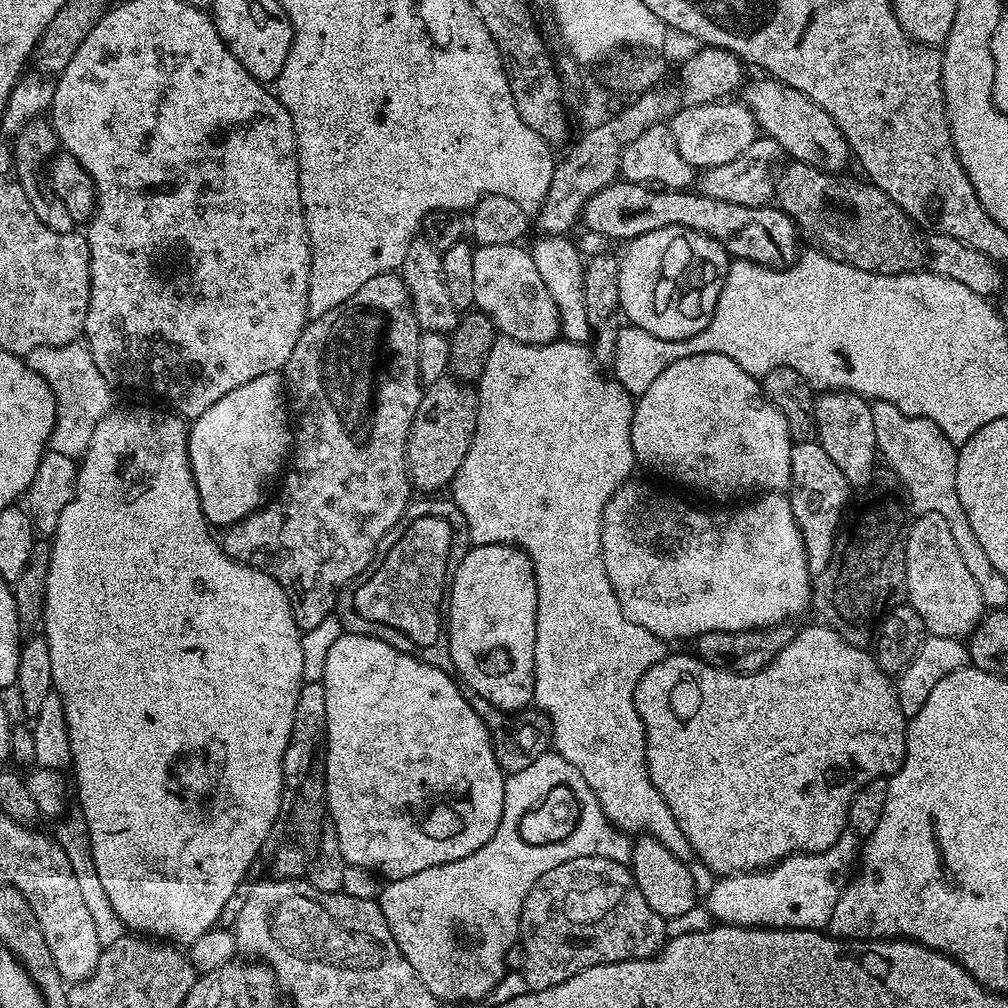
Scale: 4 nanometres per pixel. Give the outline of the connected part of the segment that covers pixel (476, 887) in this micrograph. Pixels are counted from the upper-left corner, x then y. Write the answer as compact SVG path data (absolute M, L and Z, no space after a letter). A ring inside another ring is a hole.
M549 750L542 754L542 758L530 762L530 766L507 773L502 822L498 822L498 830L494 830L494 838L490 838L486 846L474 850L474 854L461 860L446 862L442 866L430 866L430 870L418 870L418 874L410 874L406 878L388 880L380 889L378 903L390 926L394 942L398 942L398 950L402 950L406 962L418 970L418 978L426 982L426 990L430 990L430 994L434 994L441 1002L484 1000L506 975L504 959L517 943L522 902L526 902L526 894L530 894L534 882L538 882L542 874L550 874L554 866L562 866L562 862L570 862L570 858L579 856L610 858L610 862L631 865L632 845L629 833L621 832L608 821L594 790L586 786L586 778L582 778L582 774L578 774L578 770L574 770L566 758ZM555 787L568 787L573 791L580 803L580 817L568 837L550 845L531 845L519 836L519 820Z

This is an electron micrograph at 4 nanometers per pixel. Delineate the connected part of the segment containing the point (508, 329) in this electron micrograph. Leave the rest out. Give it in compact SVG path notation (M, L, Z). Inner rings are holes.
M520 244L479 246L474 251L474 306L495 322L497 331L528 345L548 344L561 335L557 304L534 266L534 255Z

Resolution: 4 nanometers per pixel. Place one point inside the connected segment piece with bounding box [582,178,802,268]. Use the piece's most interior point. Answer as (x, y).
(623, 211)

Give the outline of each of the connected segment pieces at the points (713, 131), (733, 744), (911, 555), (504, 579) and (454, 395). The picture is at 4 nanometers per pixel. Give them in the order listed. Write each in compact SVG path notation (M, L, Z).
M717 102L699 104L676 112L670 117L670 127L678 154L690 162L693 170L722 166L722 162L734 162L758 138L756 119L751 110L742 102Z
M815 622L809 628L800 628L796 636L790 642L790 646L786 646L778 654L778 658L774 658L774 662L770 662L762 670L751 672L750 674L742 674L741 672L727 672L721 668L710 666L704 660L695 654L689 656L672 656L665 655L664 659L659 660L654 666L650 666L650 670L646 670L646 674L642 674L642 678L638 678L638 686L634 690L634 706L638 710L638 714L644 723L644 737L646 738L646 758L648 759L648 773L654 782L654 786L658 790L658 794L662 794L662 798L666 798L666 806L670 806L670 814L674 814L674 822L678 822L678 826L682 830L682 834L686 834L686 838L690 838L690 846L692 847L695 859L701 860L710 871L716 872L717 877L733 876L739 872L758 872L766 868L772 867L785 860L787 856L795 856L801 852L821 852L830 846L834 846L834 842L838 842L838 838L846 831L846 821L848 818L848 807L854 798L854 794L858 794L858 790L862 790L862 786L866 786L870 782L887 778L893 772L897 772L902 766L904 755L906 754L906 734L908 733L908 720L902 714L902 706L898 706L898 694L896 693L896 685L893 677L889 673L883 672L878 666L875 655L871 651L854 646L850 642L846 642L839 636L833 628L829 628L823 622Z
M925 512L911 521L906 542L906 586L907 603L918 610L918 618L922 618L925 633L942 638L967 638L984 617L986 605L982 594L978 594L978 582L974 582L970 570L966 570L962 554L958 554L958 542L954 542L954 534L950 534L950 526L942 514Z
M478 544L469 547L467 554L455 565L446 596L448 656L456 667L455 675L465 685L468 683L471 691L482 694L486 702L509 714L527 709L533 703L537 614L538 590L534 566L521 548L510 544Z
M446 374L442 378L438 378L438 382L427 385L421 391L420 394L420 405L418 410L414 414L414 422L410 426L410 434L408 435L408 477L412 479L413 489L417 493L420 492L436 492L439 488L447 489L451 485L452 480L458 474L458 466L462 466L462 458L466 458L466 454L470 450L472 445L472 435L476 429L476 411L478 410L478 392L471 383L465 382L463 380L456 379L455 376L451 374Z

